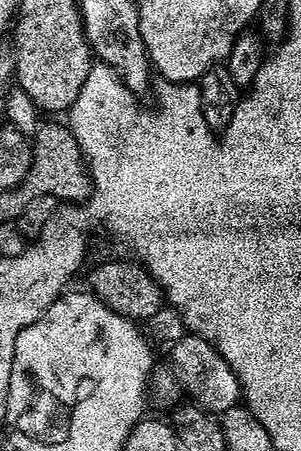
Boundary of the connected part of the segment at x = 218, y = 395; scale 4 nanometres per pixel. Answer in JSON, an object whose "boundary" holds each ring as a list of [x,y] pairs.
{"boundary":[[[188,333],[170,348],[170,371],[156,374],[156,381],[163,393],[173,395],[177,390],[188,387],[191,398],[201,409],[213,415],[224,414],[238,404],[241,397],[239,380],[226,363],[224,357],[203,337]]]}

